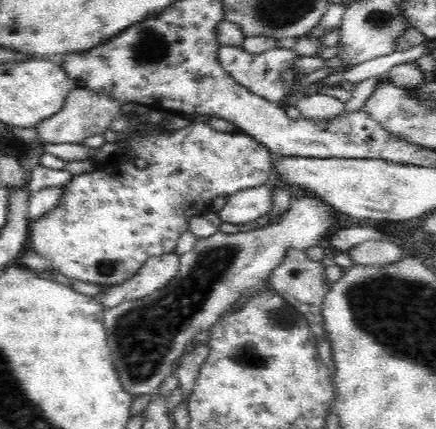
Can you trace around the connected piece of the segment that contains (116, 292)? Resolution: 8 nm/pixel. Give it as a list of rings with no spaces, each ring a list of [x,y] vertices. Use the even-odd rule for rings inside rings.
[[[175,253],[149,257],[140,270],[127,281],[111,285],[95,296],[105,309],[126,301],[141,299],[163,289],[179,273],[180,257]]]

